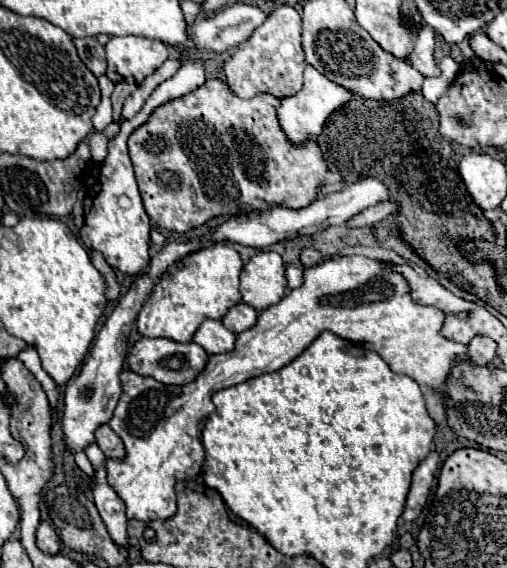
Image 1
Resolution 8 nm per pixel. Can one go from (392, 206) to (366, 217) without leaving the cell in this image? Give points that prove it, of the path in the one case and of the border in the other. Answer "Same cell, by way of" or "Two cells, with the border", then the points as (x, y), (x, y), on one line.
Same cell, by way of (379, 213)

